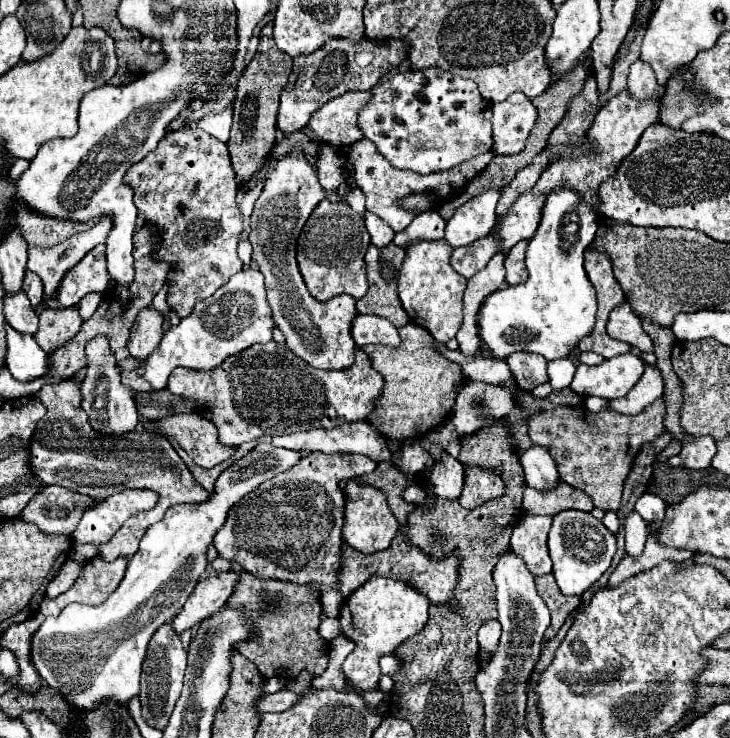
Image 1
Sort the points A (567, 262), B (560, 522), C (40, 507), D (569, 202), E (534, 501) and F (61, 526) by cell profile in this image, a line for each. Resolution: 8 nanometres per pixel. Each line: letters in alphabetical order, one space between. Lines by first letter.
A D
B
C F
E

